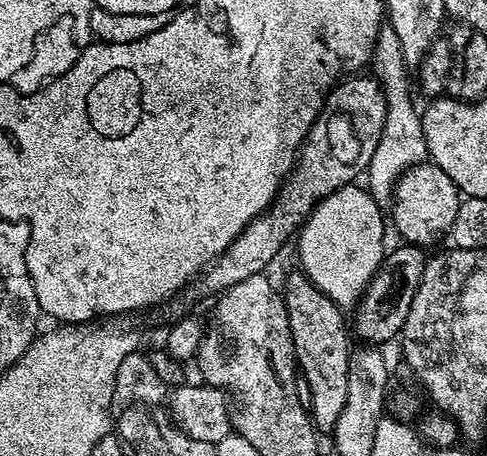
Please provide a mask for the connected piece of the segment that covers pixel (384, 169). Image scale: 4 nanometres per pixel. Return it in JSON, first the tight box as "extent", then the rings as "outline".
{"extent":[365,25,428,208],"outline":[[[385,25],[380,28],[378,39],[372,51],[369,61],[372,76],[382,86],[383,95],[386,98],[385,123],[382,126],[381,138],[377,141],[377,149],[373,151],[370,163],[365,172],[367,190],[379,207],[388,208],[394,198],[396,182],[406,169],[426,162],[428,158],[425,145],[423,120],[418,108],[414,107],[409,89],[409,69],[401,53],[401,43],[395,31]]]}

